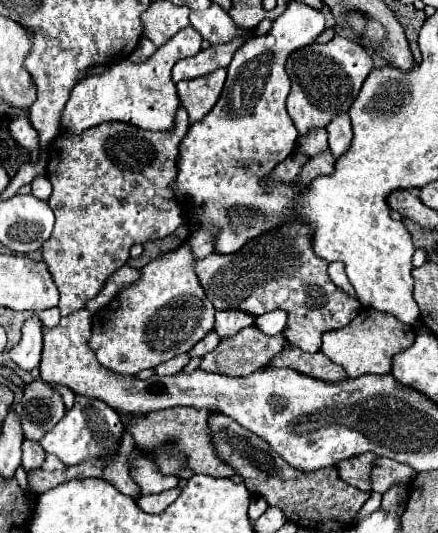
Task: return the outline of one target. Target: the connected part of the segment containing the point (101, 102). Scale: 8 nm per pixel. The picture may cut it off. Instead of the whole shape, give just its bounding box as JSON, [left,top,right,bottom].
[61,27,203,133]

